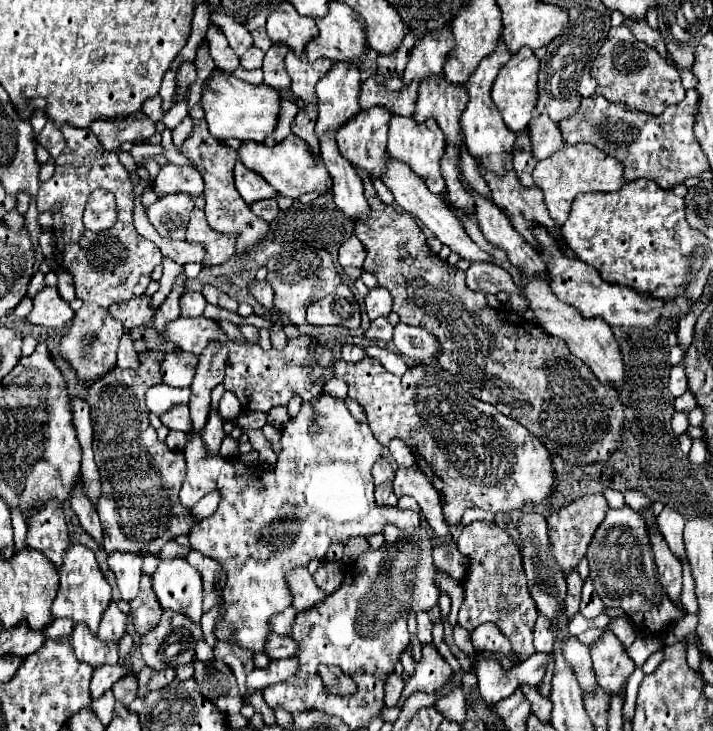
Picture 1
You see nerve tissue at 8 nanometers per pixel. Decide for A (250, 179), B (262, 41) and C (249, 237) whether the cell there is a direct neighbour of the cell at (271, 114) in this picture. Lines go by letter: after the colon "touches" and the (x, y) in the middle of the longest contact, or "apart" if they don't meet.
A: apart
B: apart
C: touches (210, 133)

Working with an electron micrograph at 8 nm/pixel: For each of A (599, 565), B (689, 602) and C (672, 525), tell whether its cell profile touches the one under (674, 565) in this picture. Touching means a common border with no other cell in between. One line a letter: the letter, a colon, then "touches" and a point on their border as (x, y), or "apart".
A: touches (657, 572)
B: touches (682, 582)
C: touches (667, 542)

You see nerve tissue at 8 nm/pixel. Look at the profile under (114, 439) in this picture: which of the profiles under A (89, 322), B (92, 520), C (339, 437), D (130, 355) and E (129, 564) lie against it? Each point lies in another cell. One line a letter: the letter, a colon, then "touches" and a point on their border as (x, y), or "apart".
A: touches (100, 377)
B: touches (101, 526)
C: touches (183, 482)
D: touches (131, 368)
E: touches (124, 551)

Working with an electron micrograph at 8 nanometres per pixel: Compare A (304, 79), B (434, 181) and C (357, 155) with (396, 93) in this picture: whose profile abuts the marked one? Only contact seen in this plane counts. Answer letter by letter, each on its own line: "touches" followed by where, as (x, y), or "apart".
A: apart
B: touches (402, 115)
C: touches (378, 106)

